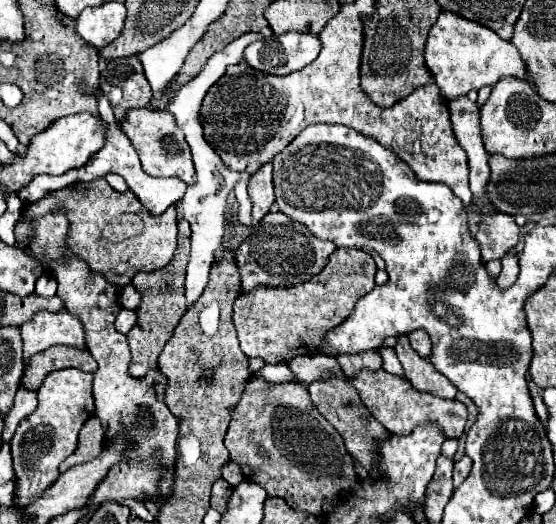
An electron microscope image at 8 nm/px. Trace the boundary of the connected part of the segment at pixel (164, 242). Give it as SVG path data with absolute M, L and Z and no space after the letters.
M104 178L92 182L76 182L60 192L50 192L42 200L30 204L24 210L24 222L16 224L16 240L22 250L28 250L30 240L30 222L44 212L54 208L64 208L70 222L72 232L68 234L68 244L74 254L86 258L92 270L102 272L110 282L118 286L126 286L138 272L152 272L168 264L168 260L176 252L176 206L170 206L164 214L150 214L132 190L124 194L110 188Z

